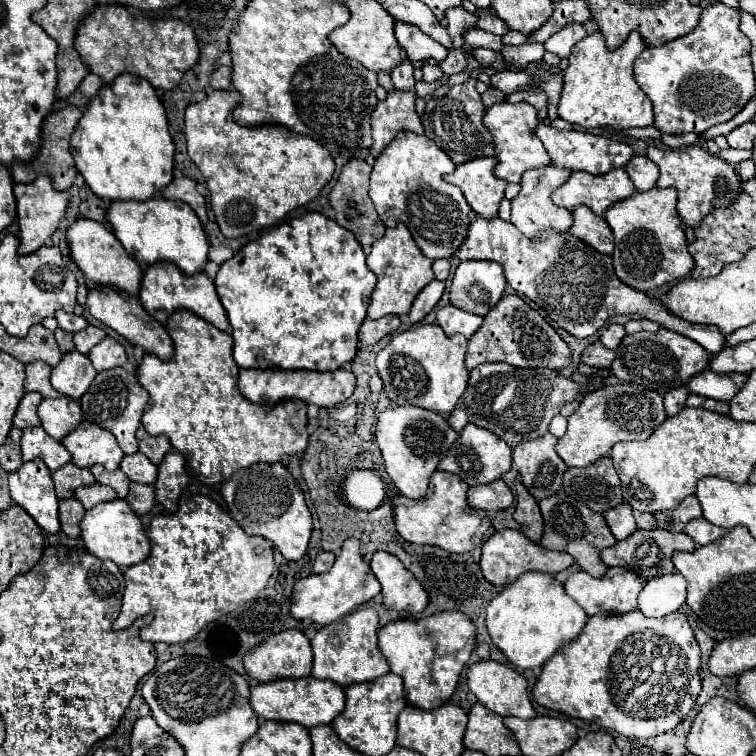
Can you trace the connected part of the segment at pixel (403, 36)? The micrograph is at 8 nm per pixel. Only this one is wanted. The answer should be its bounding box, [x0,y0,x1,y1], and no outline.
[396,21,448,61]

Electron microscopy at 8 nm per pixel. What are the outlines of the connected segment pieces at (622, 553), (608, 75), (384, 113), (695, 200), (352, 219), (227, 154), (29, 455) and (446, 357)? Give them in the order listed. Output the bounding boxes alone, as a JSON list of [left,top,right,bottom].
[[602,527,696,579],[558,31,654,129],[372,89,424,155],[648,145,740,227],[330,159,386,253],[184,91,334,237],[20,427,72,471],[376,325,468,413]]

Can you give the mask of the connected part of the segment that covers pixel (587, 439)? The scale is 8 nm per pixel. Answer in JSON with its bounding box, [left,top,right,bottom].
[556,383,666,467]

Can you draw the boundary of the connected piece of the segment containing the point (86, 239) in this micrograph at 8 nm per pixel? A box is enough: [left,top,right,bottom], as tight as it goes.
[66,219,142,297]

